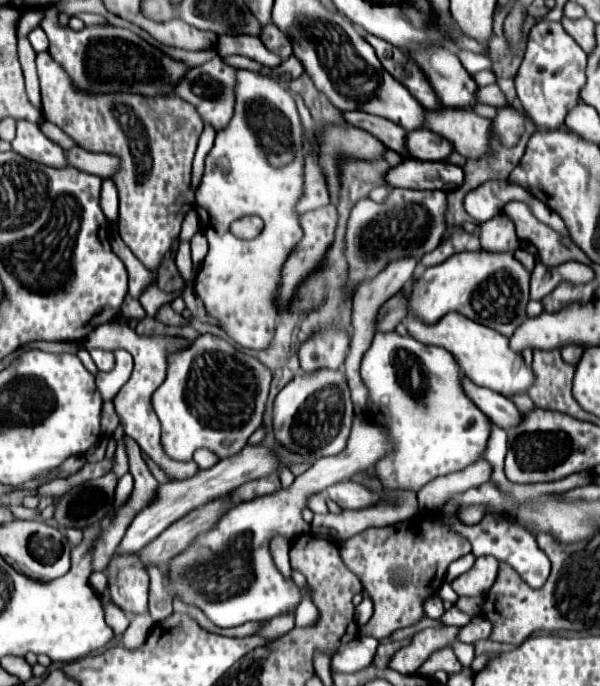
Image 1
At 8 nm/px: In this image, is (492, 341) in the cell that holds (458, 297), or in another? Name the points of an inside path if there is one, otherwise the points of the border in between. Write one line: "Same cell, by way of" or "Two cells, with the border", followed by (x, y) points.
Two cells, with the border (430, 326), (433, 323), (437, 324), (439, 319), (442, 319), (450, 312), (456, 311), (472, 319), (475, 323), (490, 327), (506, 338), (509, 338)

